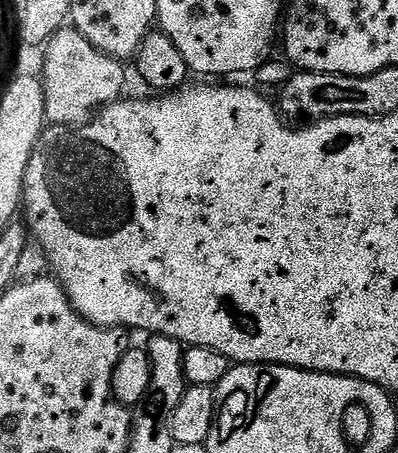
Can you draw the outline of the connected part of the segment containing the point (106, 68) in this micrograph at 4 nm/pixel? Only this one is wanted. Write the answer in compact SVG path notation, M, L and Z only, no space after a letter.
M61 28L52 35L43 52L44 114L49 125L77 128L88 124L100 109L115 104L125 95L125 65L94 47L78 29Z

